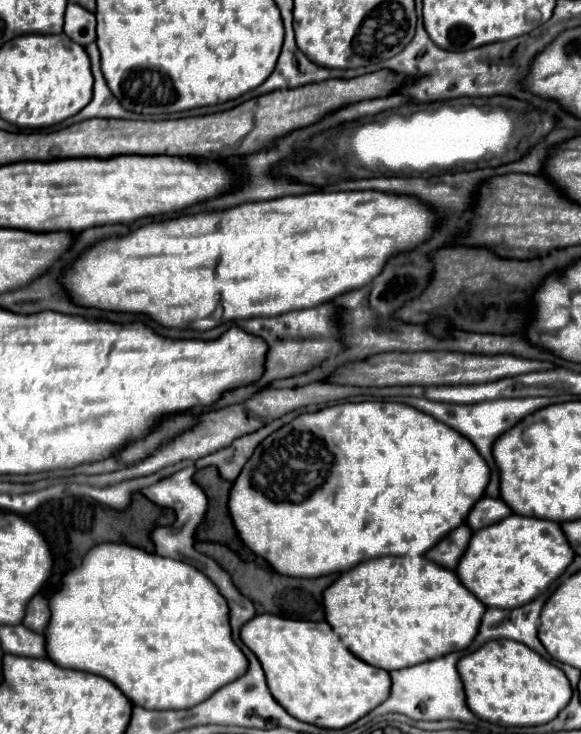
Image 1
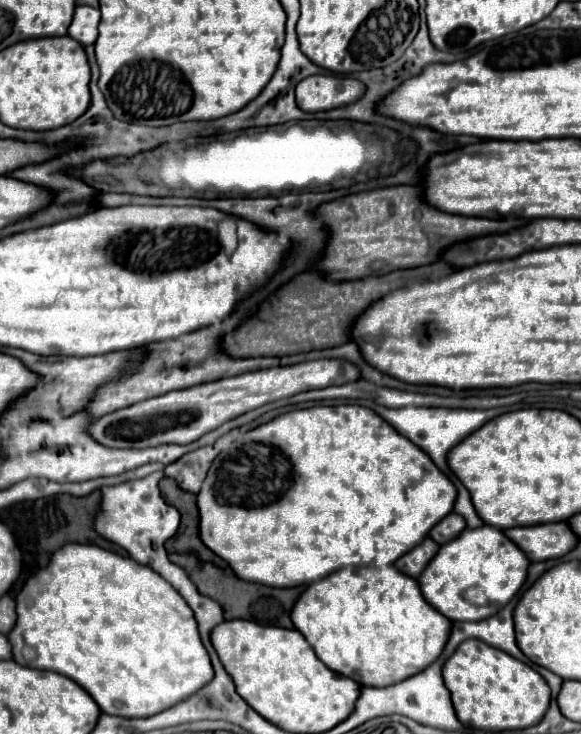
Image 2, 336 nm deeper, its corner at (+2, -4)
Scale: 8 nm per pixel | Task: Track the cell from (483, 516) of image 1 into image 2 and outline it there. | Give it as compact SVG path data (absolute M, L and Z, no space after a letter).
M448 513L442 521L438 521L438 525L434 525L430 537L432 537L438 545L444 545L446 541L454 539L456 535L460 535L464 527L466 527L466 521L464 521L460 515Z

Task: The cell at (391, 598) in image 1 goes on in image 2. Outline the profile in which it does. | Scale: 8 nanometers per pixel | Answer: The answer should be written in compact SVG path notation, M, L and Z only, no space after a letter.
M392 565L346 567L310 583L296 599L290 619L328 669L346 675L362 687L386 687L420 673L430 661L438 659L450 635L450 621L424 601L418 581L406 577Z

